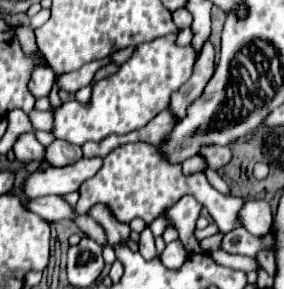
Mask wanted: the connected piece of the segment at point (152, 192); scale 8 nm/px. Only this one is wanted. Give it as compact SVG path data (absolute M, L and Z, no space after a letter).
M129 143L129 145L121 145L121 147L113 149L105 157L99 173L79 187L79 193L81 193L81 197L79 197L79 203L75 205L77 217L73 221L85 231L87 237L97 241L99 245L107 243L105 233L93 219L87 217L87 211L95 203L109 205L113 215L123 223L129 223L131 219L141 217L149 225L155 217L159 217L169 205L177 203L183 195L193 195L209 211L209 215L213 217L213 221L217 223L221 233L229 233L231 229L239 227L237 213L243 205L243 199L233 197L233 195L221 195L217 189L213 189L211 183L207 181L205 173L185 177L181 173L181 165L169 165L161 157L157 147L147 145L147 143Z

